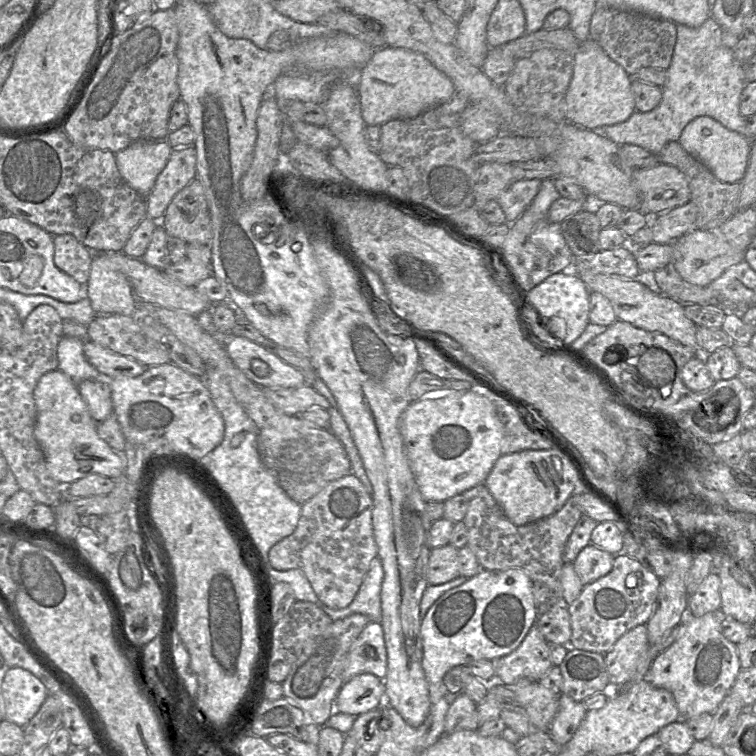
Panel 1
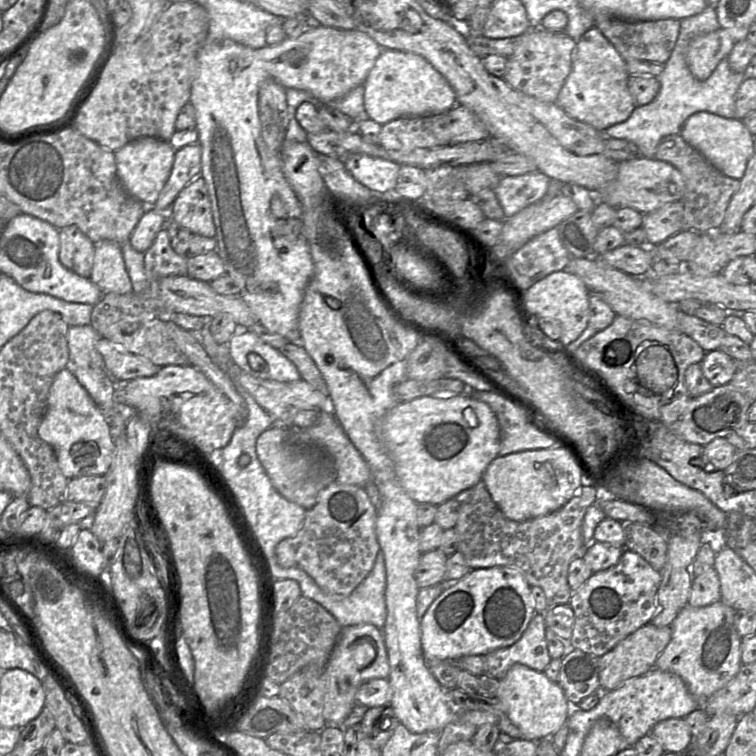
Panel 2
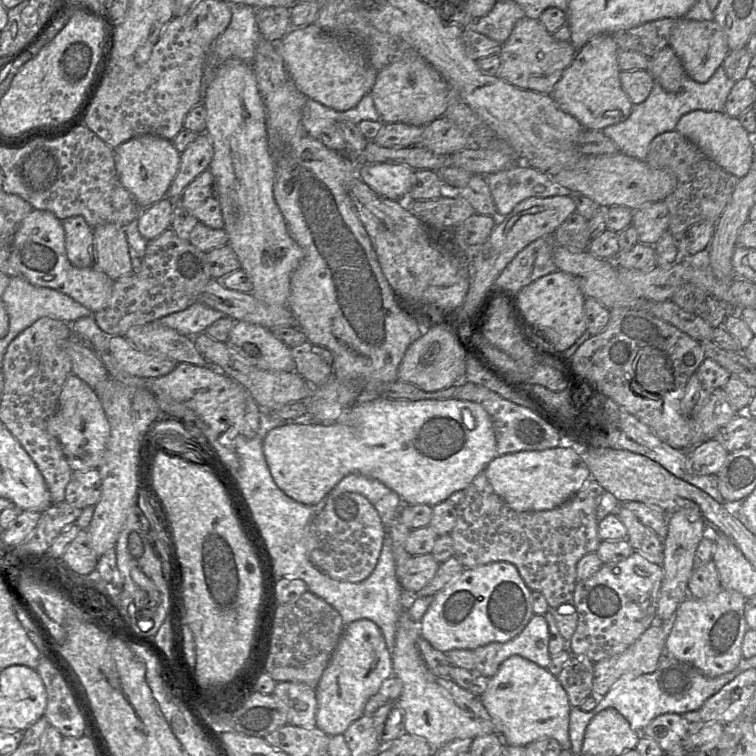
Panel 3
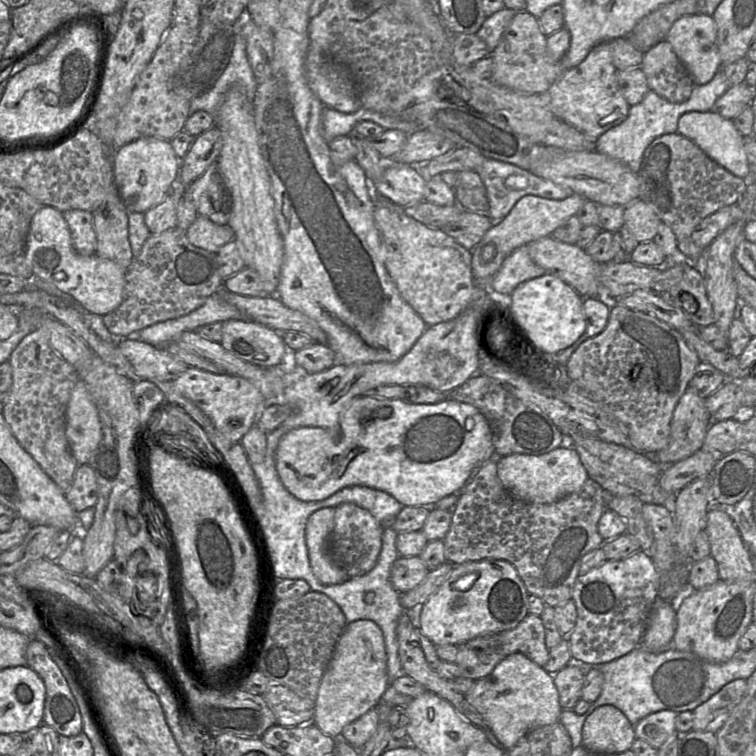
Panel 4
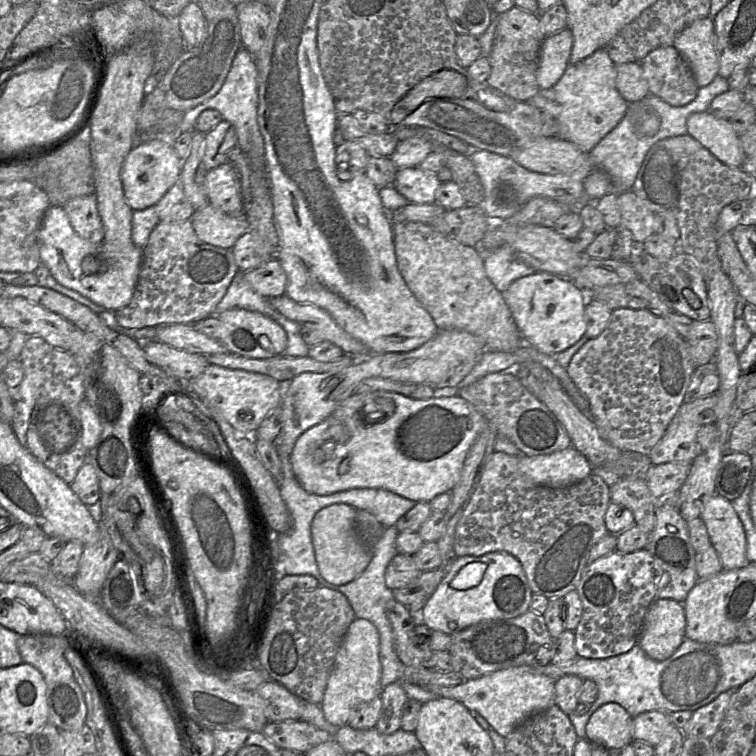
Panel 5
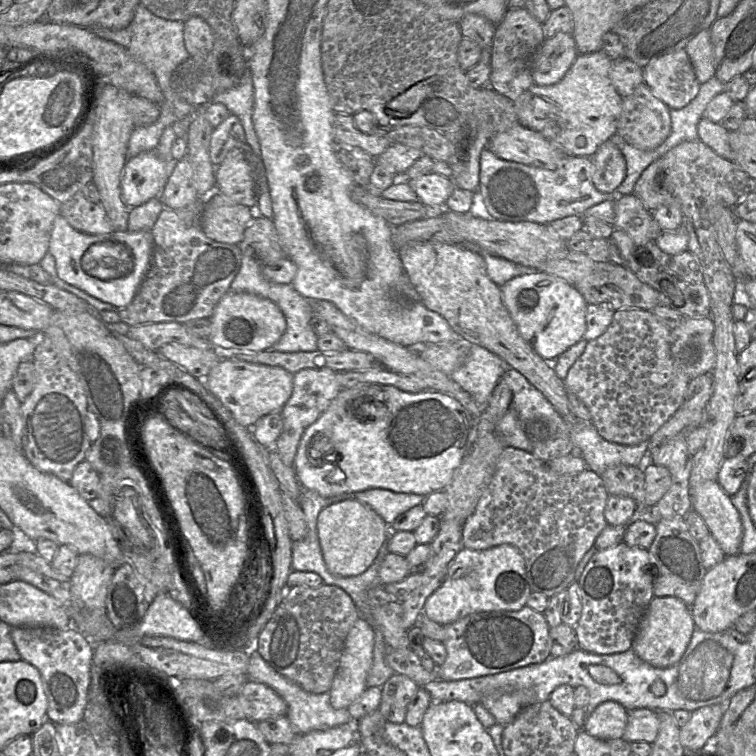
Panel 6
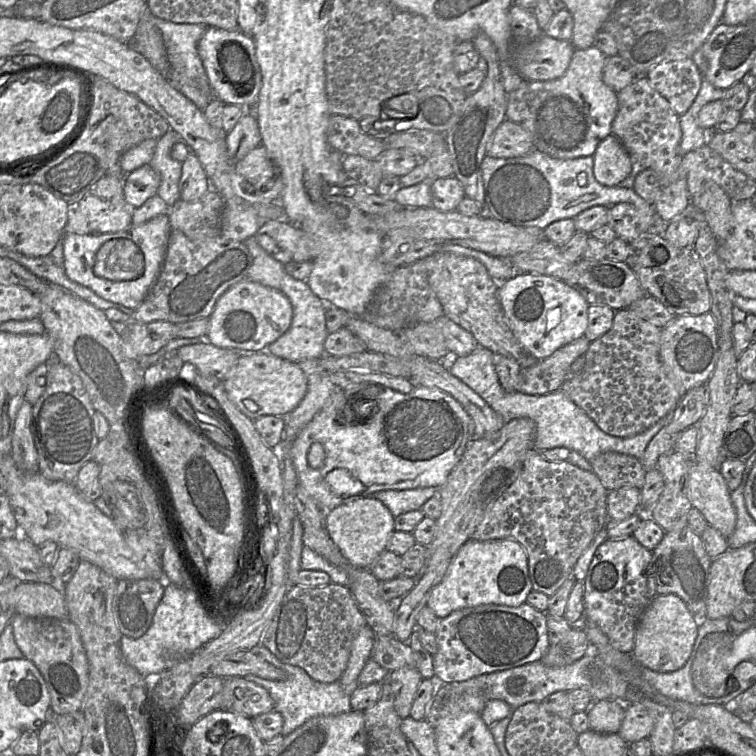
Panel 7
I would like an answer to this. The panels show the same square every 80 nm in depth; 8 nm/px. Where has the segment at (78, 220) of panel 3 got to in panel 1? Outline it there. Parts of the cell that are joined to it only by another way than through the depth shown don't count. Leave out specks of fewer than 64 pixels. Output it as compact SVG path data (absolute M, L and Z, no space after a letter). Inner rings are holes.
M70 234L53 236L53 242L56 267L80 284L87 284L94 253Z

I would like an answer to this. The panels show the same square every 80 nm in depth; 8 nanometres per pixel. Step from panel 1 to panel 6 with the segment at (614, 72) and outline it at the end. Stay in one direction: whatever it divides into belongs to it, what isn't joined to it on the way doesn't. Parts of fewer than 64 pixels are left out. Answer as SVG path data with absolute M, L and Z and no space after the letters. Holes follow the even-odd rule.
M603 50L577 54L571 67L558 83L549 86L533 84L513 102L518 122L540 133L565 155L592 159L599 146L616 133L622 108L622 97L614 88L609 76L611 61Z

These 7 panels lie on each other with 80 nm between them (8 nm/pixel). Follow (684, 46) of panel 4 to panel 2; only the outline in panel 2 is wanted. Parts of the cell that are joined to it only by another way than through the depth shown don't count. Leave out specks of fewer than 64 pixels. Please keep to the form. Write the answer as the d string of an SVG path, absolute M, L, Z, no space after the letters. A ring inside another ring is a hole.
M723 28L693 38L688 46L686 61L698 80L706 80L723 58L727 58L736 42Z

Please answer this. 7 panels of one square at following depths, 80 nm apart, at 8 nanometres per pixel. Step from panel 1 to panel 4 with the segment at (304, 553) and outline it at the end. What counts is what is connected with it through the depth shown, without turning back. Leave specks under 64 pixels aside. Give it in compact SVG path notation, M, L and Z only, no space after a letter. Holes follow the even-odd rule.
M353 503L340 504L335 508L334 527L328 538L329 556L350 578L366 574L379 557L383 531L381 523L368 510Z

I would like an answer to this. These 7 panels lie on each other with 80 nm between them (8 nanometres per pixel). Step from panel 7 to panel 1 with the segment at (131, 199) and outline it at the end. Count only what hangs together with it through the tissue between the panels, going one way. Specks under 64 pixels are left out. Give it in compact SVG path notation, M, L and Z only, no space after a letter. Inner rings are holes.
M141 139L117 152L115 160L124 181L146 197L166 167L171 153L167 140Z

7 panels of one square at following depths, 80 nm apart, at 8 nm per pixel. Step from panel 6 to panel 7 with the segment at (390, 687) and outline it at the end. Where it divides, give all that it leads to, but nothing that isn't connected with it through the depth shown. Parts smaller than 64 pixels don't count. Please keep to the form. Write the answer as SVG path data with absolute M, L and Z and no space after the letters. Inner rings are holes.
M400 668L388 675L388 683L394 695L394 709L401 719L410 716L413 700L422 680L417 668Z

